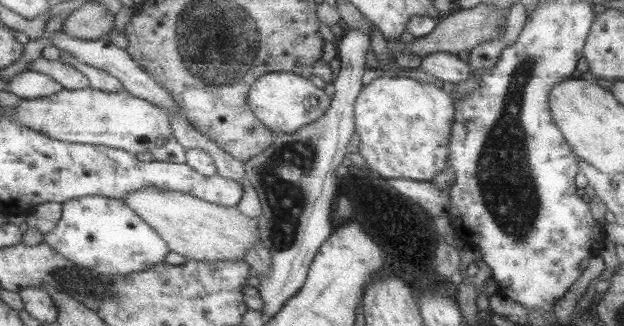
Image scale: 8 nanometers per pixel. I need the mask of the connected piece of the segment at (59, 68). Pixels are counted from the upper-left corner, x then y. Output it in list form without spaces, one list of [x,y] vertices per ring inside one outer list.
[[[41,56],[32,63],[28,63],[26,69],[51,75],[66,89],[79,90],[91,87],[90,78],[83,71],[72,67],[72,65],[62,59],[50,60]]]

